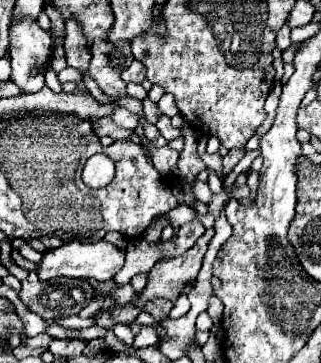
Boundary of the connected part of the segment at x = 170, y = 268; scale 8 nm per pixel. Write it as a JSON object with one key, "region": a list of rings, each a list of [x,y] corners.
{"region":[[[207,229],[205,235],[199,237],[197,243],[191,249],[187,249],[183,255],[169,259],[163,257],[161,261],[157,261],[153,271],[147,273],[145,289],[131,301],[131,305],[143,307],[147,301],[153,301],[157,297],[165,297],[175,303],[183,287],[197,277],[211,237],[213,237],[213,229]]]}

